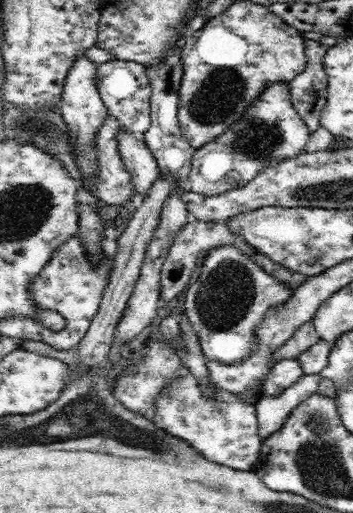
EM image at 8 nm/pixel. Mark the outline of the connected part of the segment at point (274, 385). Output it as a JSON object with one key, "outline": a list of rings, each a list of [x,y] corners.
{"outline":[[[295,358],[279,360],[271,366],[269,373],[263,380],[263,394],[278,396],[282,390],[286,390],[296,383],[302,375],[303,368]]]}

